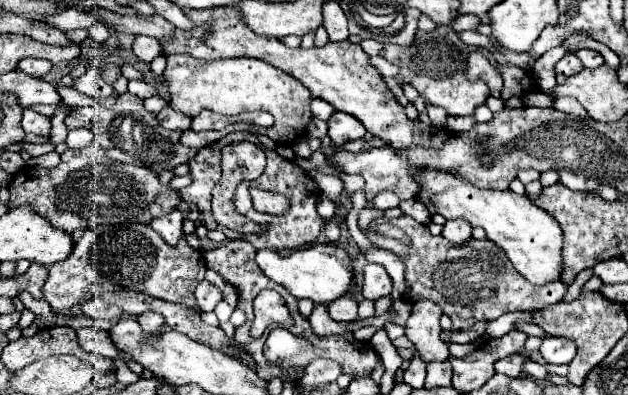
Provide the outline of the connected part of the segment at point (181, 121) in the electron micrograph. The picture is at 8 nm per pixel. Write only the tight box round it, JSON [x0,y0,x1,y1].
[157,104,191,130]

